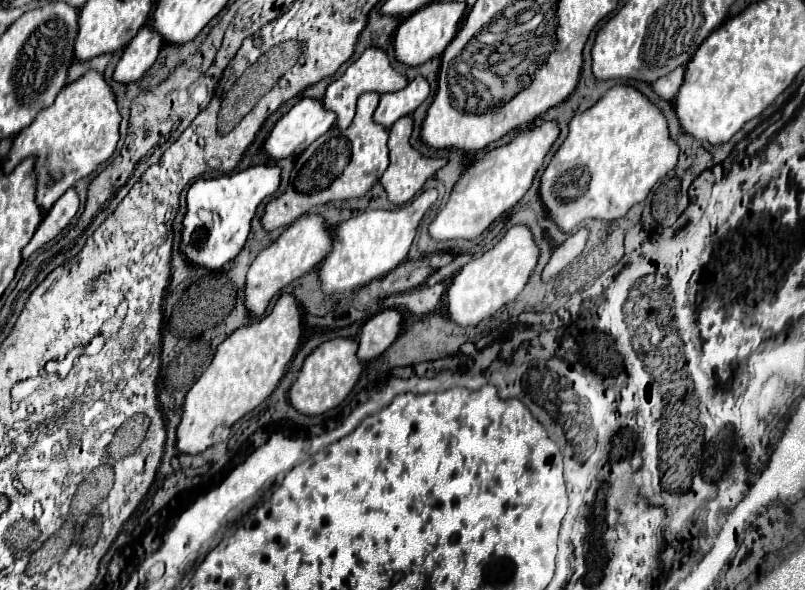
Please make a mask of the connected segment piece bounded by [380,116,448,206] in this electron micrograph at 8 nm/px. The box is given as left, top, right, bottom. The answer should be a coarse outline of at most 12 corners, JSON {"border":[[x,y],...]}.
{"border":[[412,116],[390,128],[390,168],[380,178],[392,204],[406,204],[448,164],[410,146]]}

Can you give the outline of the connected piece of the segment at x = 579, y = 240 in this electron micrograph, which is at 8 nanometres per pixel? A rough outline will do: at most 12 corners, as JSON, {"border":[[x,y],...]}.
{"border":[[588,228],[556,246],[542,280],[554,278],[584,250]]}

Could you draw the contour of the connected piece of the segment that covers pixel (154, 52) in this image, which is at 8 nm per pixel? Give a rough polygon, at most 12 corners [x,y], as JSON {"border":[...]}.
{"border":[[142,26],[114,70],[128,84],[156,62],[162,36]]}

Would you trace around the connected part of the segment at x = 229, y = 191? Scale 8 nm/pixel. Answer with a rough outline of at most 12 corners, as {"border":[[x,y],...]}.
{"border":[[278,166],[196,180],[182,250],[220,268],[248,240]]}

